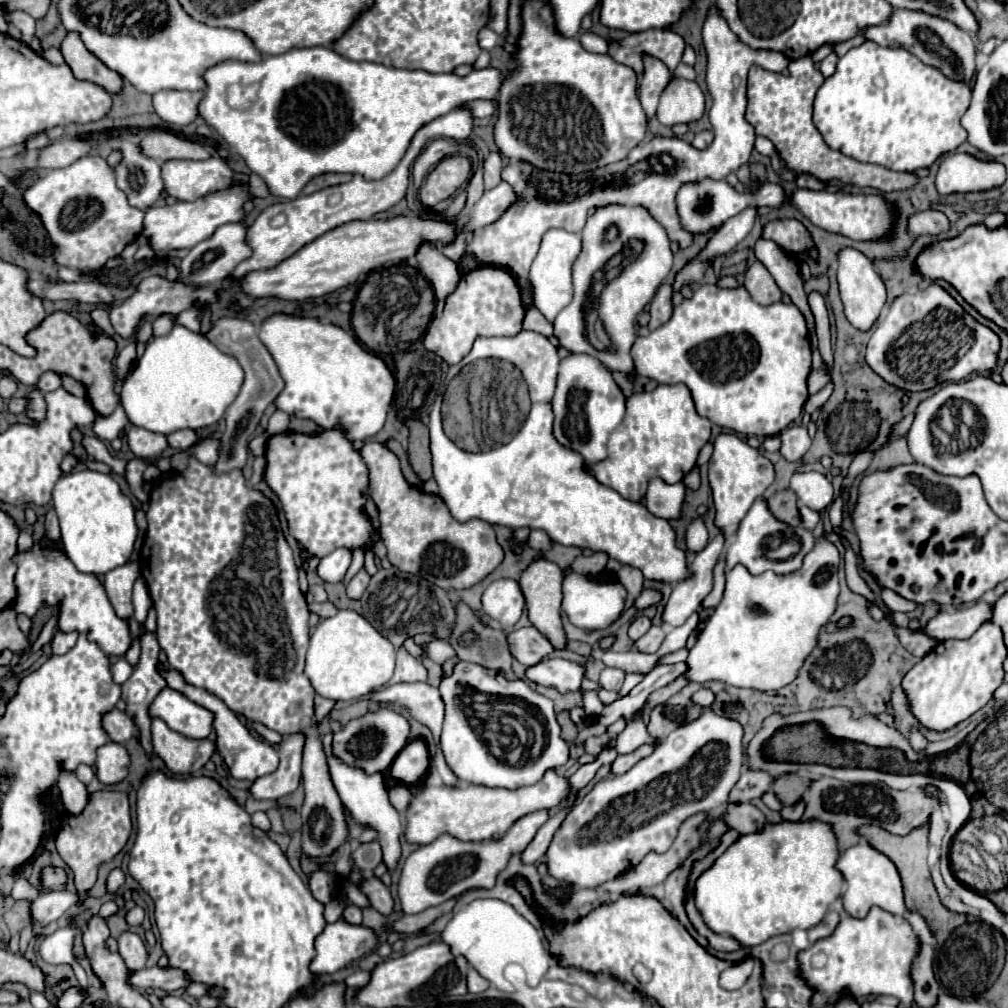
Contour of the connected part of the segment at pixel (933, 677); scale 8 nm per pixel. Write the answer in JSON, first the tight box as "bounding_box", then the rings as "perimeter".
{"bounding_box":[901,621,1007,731],"perimeter":[[[985,621],[965,641],[941,641],[919,663],[909,669],[901,681],[909,709],[915,719],[931,731],[949,731],[957,723],[969,719],[981,707],[985,707],[995,689],[1003,683],[1003,661],[1007,659],[1007,647],[1003,643],[1003,631],[999,625]]]}

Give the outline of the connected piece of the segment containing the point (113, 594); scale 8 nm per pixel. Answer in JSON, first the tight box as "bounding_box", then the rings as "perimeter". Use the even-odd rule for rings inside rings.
{"bounding_box":[103,561,139,619],"perimeter":[[[131,561],[125,563],[109,573],[105,573],[103,585],[107,591],[107,597],[115,609],[115,613],[121,619],[131,619],[133,617],[133,583],[139,577],[139,563]]]}

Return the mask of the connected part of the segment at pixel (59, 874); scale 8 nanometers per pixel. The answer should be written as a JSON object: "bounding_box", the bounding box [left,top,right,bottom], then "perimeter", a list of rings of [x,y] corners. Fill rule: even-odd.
{"bounding_box":[41,867,65,891],"perimeter":[[[53,867],[43,869],[41,881],[43,881],[43,889],[45,889],[45,891],[65,889],[65,873],[63,873],[61,869],[53,869]]]}

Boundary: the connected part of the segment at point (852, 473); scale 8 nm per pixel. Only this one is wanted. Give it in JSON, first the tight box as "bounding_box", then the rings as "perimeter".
{"bounding_box":[843,451,875,499],"perimeter":[[[861,451],[861,453],[855,455],[855,459],[853,459],[851,467],[849,467],[849,473],[847,473],[845,481],[843,481],[843,487],[845,487],[845,495],[843,495],[843,497],[845,497],[845,499],[847,499],[847,489],[849,489],[849,485],[853,483],[853,479],[855,479],[859,473],[863,473],[863,471],[871,465],[873,457],[875,457],[873,451]]]}

